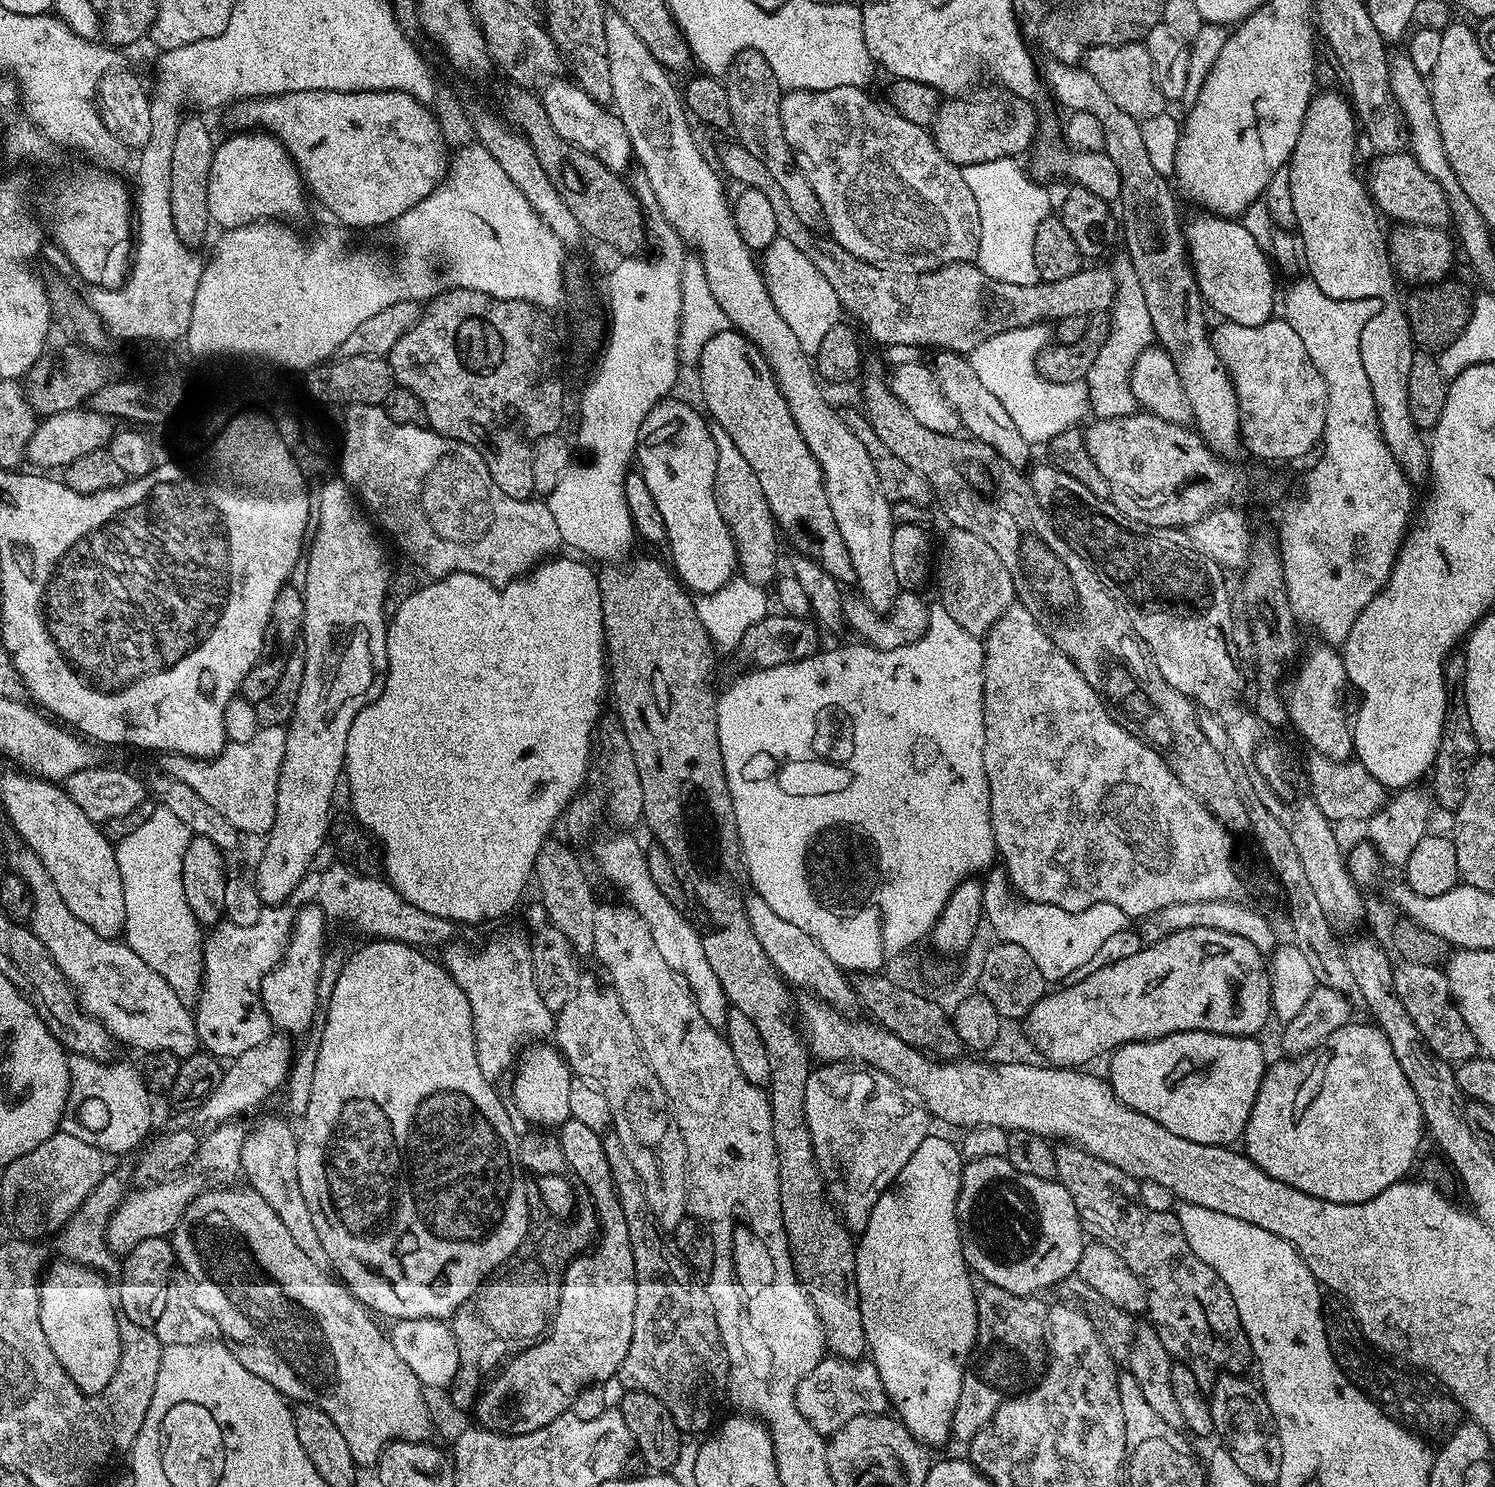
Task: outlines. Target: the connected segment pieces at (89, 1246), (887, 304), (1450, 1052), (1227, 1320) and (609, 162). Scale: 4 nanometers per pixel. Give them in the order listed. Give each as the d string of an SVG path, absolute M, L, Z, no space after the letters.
M106 1174L94 1191L85 1198L82 1206L64 1223L58 1233L60 1252L65 1261L74 1264L83 1264L85 1268L92 1268L109 1281L116 1282L120 1278L122 1260L117 1253L108 1247L108 1217L113 1216L116 1207L124 1200L126 1187L120 1176Z
M780 187L772 188L766 195L774 209L779 235L794 244L810 262L822 272L822 277L833 287L840 299L841 309L845 313L853 312L864 323L864 328L874 336L880 346L897 344L898 346L919 345L921 349L943 350L970 354L982 342L994 338L1011 328L1025 328L1041 322L1055 322L1062 318L1070 318L1070 314L1090 317L1096 311L1111 309L1116 297L1116 280L1111 271L1104 268L1081 267L1078 274L1070 274L1070 278L1062 278L1058 282L1040 282L1032 285L1011 285L1010 282L995 280L985 274L975 263L946 264L937 267L936 272L891 272L888 266L868 263L848 253L836 240L825 238L819 240L813 229L806 222L800 221L790 210L790 202Z
M1397 963L1392 969L1394 986L1402 1006L1406 1006L1406 1014L1418 1026L1424 1035L1428 1048L1440 1060L1458 1065L1464 1060L1477 1055L1478 1045L1470 1026L1462 1018L1452 991L1448 985L1448 973L1443 967L1434 964Z
M1060 1142L1054 1149L1056 1179L1070 1190L1085 1233L1110 1246L1110 1250L1138 1274L1148 1292L1147 1315L1152 1315L1151 1323L1173 1361L1185 1364L1205 1390L1216 1383L1221 1370L1243 1373L1243 1368L1248 1363L1251 1365L1254 1357L1246 1330L1238 1318L1238 1306L1234 1306L1226 1282L1190 1250L1190 1242L1186 1242L1186 1234L1182 1234L1182 1222L1175 1211L1146 1210L1139 1201L1139 1183L1118 1170L1118 1166L1089 1156L1075 1144Z
M552 78L543 85L544 92L539 93L540 101L544 107L546 118L550 126L566 142L570 142L576 148L589 152L594 158L598 158L611 172L624 174L628 167L633 167L634 157L630 134L626 134L626 126L622 126L619 116L615 111L609 110L605 105L590 98L586 90L582 90L579 84Z

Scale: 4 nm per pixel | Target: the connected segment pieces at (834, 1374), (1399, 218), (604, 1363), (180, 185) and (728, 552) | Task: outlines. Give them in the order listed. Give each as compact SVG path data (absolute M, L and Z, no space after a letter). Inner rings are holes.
M825 1358L798 1382L796 1387L796 1409L825 1438L838 1431L850 1418L884 1414L889 1411L888 1395L882 1386L882 1378L872 1365L871 1359L841 1360Z
M1407 151L1386 152L1375 157L1372 173L1366 176L1366 187L1373 204L1385 217L1400 224L1421 224L1427 228L1443 229L1449 223L1448 199L1438 182L1418 166Z
M623 1226L608 1228L600 1245L589 1256L584 1255L577 1255L564 1269L558 1310L547 1335L537 1339L524 1352L517 1352L481 1387L474 1409L480 1419L477 1421L490 1431L500 1432L503 1436L521 1436L544 1428L571 1409L574 1398L584 1387L599 1385L604 1382L600 1380L608 1380L611 1376L613 1379L619 1373L622 1358L626 1358L626 1350L630 1350L630 1338L634 1334L636 1275L630 1234Z
M185 115L178 126L178 132L174 137L174 155L172 165L170 165L170 214L174 218L174 230L178 230L178 238L189 246L197 246L204 240L204 235L210 229L208 219L208 203L206 194L210 186L210 166L214 162L217 141L212 140L212 132L208 129L208 124L200 116Z
M672 399L661 400L654 406L654 410L650 410L650 414L646 414L646 422L642 422L640 427L640 440L636 443L634 456L638 464L640 460L638 471L646 486L650 486L650 494L654 494L658 514L662 514L664 529L668 535L666 544L667 547L672 547L670 562L675 575L693 593L707 594L726 586L737 575L736 544L716 501L716 443L709 421L703 415L700 417L690 405Z

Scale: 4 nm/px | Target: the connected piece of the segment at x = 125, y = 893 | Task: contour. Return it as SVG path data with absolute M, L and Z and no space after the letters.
M157 806L154 814L120 844L115 845L118 874L122 878L122 898L126 898L123 943L150 970L154 970L178 994L183 1004L195 1005L204 979L204 942L202 925L194 918L182 890L182 858L190 831L170 810Z

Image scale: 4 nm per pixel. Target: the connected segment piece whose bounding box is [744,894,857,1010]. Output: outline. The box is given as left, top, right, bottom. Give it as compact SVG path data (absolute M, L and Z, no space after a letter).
M755 894L745 895L744 913L746 918L750 918L750 930L754 930L754 938L758 938L762 950L766 950L766 958L770 958L776 971L789 985L797 984L798 987L805 988L805 993L837 1010L848 1010L851 1004L857 1003L853 985L844 969L830 962L830 954L826 954L826 950L822 950L822 946L818 946L818 942L814 942L810 934L798 930L798 926L793 926L778 914L774 914L774 910L766 906L764 899Z

